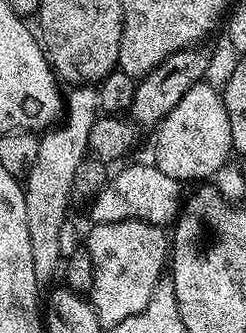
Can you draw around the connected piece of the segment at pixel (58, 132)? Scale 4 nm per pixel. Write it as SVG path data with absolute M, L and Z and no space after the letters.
M76 87L69 93L72 94L67 94L62 124L49 128L40 137L38 159L22 181L26 199L26 228L30 231L30 251L34 254L34 275L41 283L47 283L55 273L57 276L61 272L62 252L58 242L61 241L62 225L70 217L68 204L74 201L74 175L84 158L89 156L90 127L94 127L102 109L100 95L95 88Z

